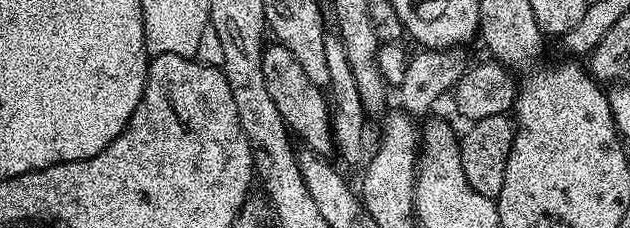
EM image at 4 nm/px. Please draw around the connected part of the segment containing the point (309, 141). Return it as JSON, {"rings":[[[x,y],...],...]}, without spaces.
{"rings":[[[270,43],[262,50],[262,66],[264,67],[264,84],[268,86],[268,96],[276,103],[276,111],[280,111],[280,119],[284,119],[286,128],[291,134],[302,136],[301,144],[307,149],[323,155],[335,152],[334,130],[332,128],[332,109],[324,94],[323,86],[312,83],[304,67],[296,60],[296,55],[288,51],[288,47]]]}

